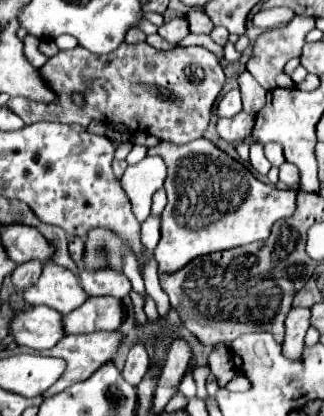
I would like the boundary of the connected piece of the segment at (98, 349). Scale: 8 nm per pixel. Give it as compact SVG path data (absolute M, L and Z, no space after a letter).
M97 331L85 335L65 335L55 347L43 351L49 357L61 357L67 361L67 369L61 379L49 387L45 395L57 395L77 381L85 381L105 361L115 359L117 345L121 343L119 331Z

